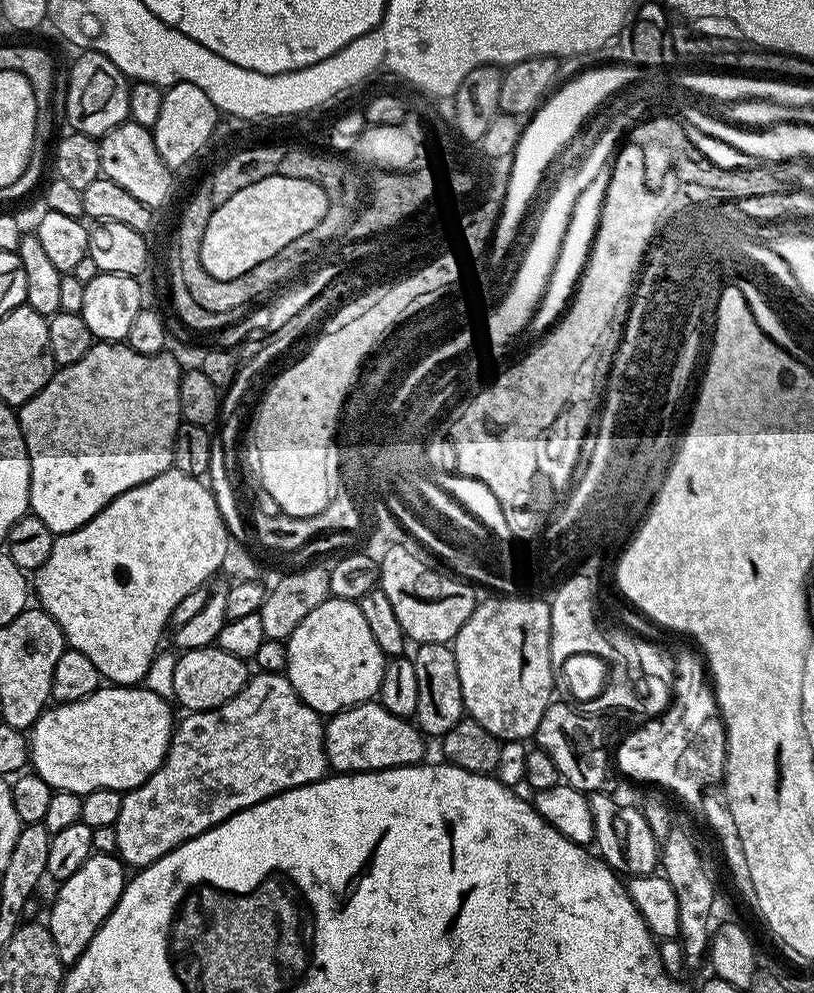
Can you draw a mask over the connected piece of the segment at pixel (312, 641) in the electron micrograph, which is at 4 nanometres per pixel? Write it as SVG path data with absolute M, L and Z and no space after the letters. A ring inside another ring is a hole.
M329 598L311 610L286 641L286 675L301 698L321 714L340 712L356 704L369 703L379 693L386 657L378 650L359 603Z

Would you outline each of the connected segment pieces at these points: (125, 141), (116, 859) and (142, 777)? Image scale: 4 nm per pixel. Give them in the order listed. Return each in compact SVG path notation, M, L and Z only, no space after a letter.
M125 122L105 132L99 137L99 142L102 158L100 170L103 176L110 178L110 182L118 182L122 190L153 210L159 210L171 198L174 172L166 166L166 162L162 162L162 154L158 154L158 146L154 146L152 129Z
M93 852L86 862L70 878L59 881L56 897L52 900L52 909L48 912L46 923L54 938L54 946L58 950L60 963L71 966L83 954L86 946L90 946L90 938L98 934L102 922L110 918L114 906L118 906L118 898L122 898L126 883L126 865L119 855Z
M101 686L96 691L90 693L85 700L70 700L67 702L57 703L49 707L38 718L38 722L30 730L30 768L35 775L41 776L48 785L57 792L77 792L82 798L87 792L94 790L114 790L118 793L125 793L130 788L142 786L162 766L162 762L168 753L168 747L172 741L174 731L174 719L172 720L173 705L167 700L159 697L158 694L152 693L145 686Z

